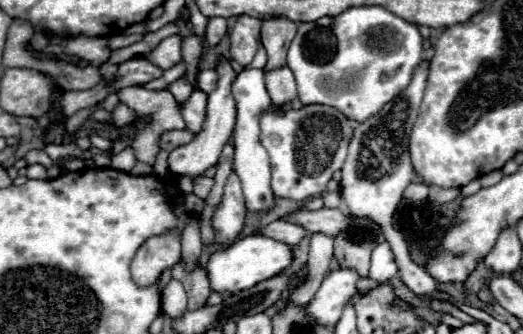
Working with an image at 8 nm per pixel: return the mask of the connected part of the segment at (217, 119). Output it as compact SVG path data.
M226 58L220 60L216 70L220 74L220 80L218 80L218 88L212 94L208 94L208 116L206 116L204 128L202 128L200 134L196 134L196 138L188 146L180 146L180 148L170 152L170 156L168 156L168 170L170 170L170 174L188 176L192 180L198 178L198 176L204 176L204 172L218 162L222 146L228 142L228 138L230 138L230 134L234 130L234 124L236 124L236 104L234 104L230 88L232 88L232 78L236 78L236 72L230 68Z

